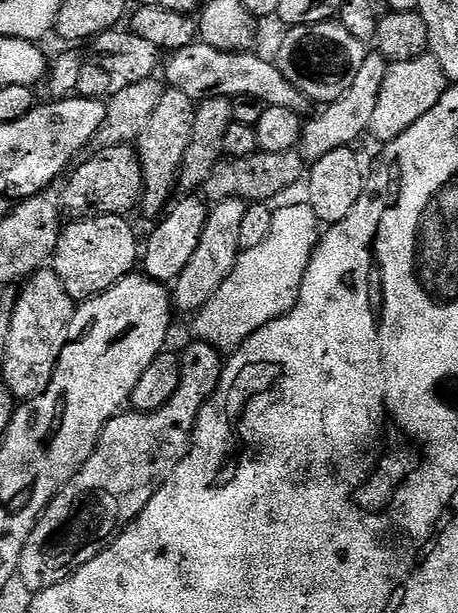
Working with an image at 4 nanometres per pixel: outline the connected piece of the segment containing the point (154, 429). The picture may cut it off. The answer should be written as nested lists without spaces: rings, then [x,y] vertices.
[[[191,340],[191,343],[184,350],[181,350],[179,363],[181,364],[181,384],[177,384],[177,392],[173,392],[173,400],[169,400],[169,404],[165,404],[165,408],[157,408],[152,414],[120,412],[114,418],[108,420],[101,432],[101,436],[97,440],[97,444],[93,448],[93,452],[89,456],[89,460],[85,460],[83,467],[51,499],[46,510],[43,511],[43,515],[37,520],[33,532],[29,532],[29,540],[25,540],[25,548],[21,548],[21,560],[19,561],[17,578],[18,581],[23,581],[25,589],[31,590],[30,592],[38,592],[45,588],[53,588],[53,584],[61,584],[68,576],[74,574],[76,570],[79,570],[85,564],[89,564],[89,560],[96,558],[106,546],[110,546],[126,530],[130,522],[135,521],[135,518],[145,508],[145,504],[149,504],[149,500],[153,500],[153,496],[159,491],[163,481],[173,472],[173,468],[177,468],[179,461],[186,456],[187,451],[191,448],[192,437],[196,433],[195,425],[199,419],[199,413],[204,410],[207,402],[215,395],[215,390],[219,386],[219,381],[223,375],[225,358],[219,347],[210,346],[207,342]]]

